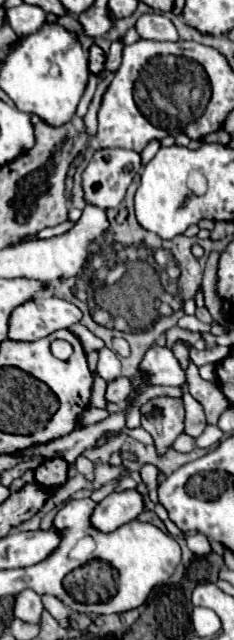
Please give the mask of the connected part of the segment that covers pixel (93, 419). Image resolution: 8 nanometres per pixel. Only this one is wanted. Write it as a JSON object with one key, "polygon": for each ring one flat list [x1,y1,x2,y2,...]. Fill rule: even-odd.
{"polygon":[[88,408,88,410,84,410,84,414,82,414,82,418,80,418,80,426,82,426,82,424,84,424,84,426,98,424,98,422,105,419,106,416,110,416,110,414,108,414,108,410]]}

